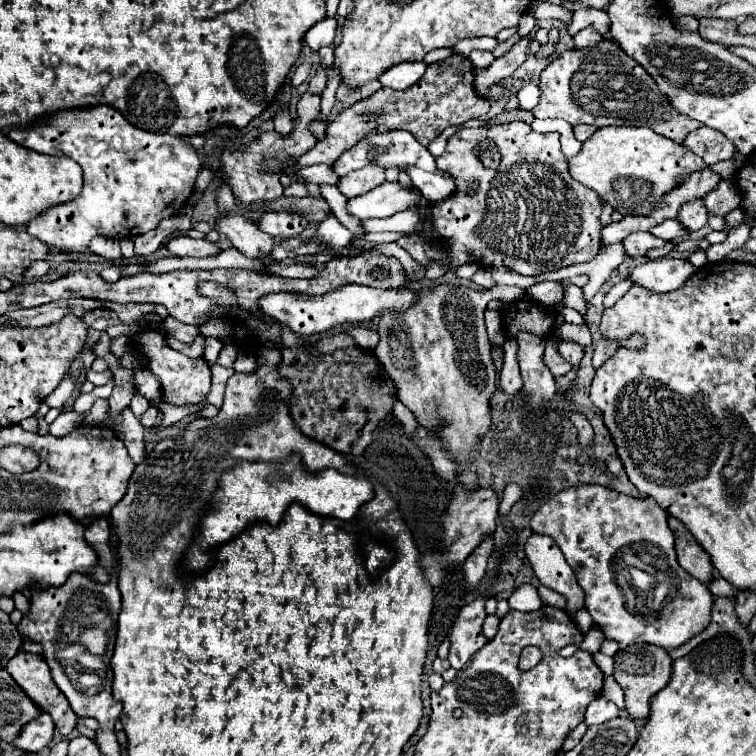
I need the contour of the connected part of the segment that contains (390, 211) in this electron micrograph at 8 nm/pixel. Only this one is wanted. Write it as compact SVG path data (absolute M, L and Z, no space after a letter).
M383 182L375 190L351 198L347 210L365 220L365 218L389 218L397 212L415 208L419 204L419 192L415 188L403 188L399 182Z

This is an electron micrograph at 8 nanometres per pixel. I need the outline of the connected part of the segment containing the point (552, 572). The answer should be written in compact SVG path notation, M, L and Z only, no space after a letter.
M531 534L531 538L525 544L525 556L529 558L529 562L533 562L533 570L539 582L567 598L569 614L583 608L585 600L583 588L579 588L575 572L563 560L561 550L555 546L551 538L541 534Z

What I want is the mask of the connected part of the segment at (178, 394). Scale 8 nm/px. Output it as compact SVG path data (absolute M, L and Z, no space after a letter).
M143 328L143 330L139 330L139 334L135 336L133 342L135 342L137 352L141 352L141 356L147 356L147 368L159 378L159 382L163 386L163 396L169 404L183 406L183 404L201 402L207 396L209 386L211 386L211 368L209 368L209 364L203 358L193 360L189 356L183 356L177 350L167 348L163 344L163 340L165 340L165 334L161 330Z

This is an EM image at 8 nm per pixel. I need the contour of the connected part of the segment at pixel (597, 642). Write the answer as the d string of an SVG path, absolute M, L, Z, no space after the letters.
M591 628L591 630L587 632L587 636L585 636L585 644L581 644L579 648L595 654L595 652L599 652L603 640L605 640L605 636L601 634L601 630L599 630L599 628Z

